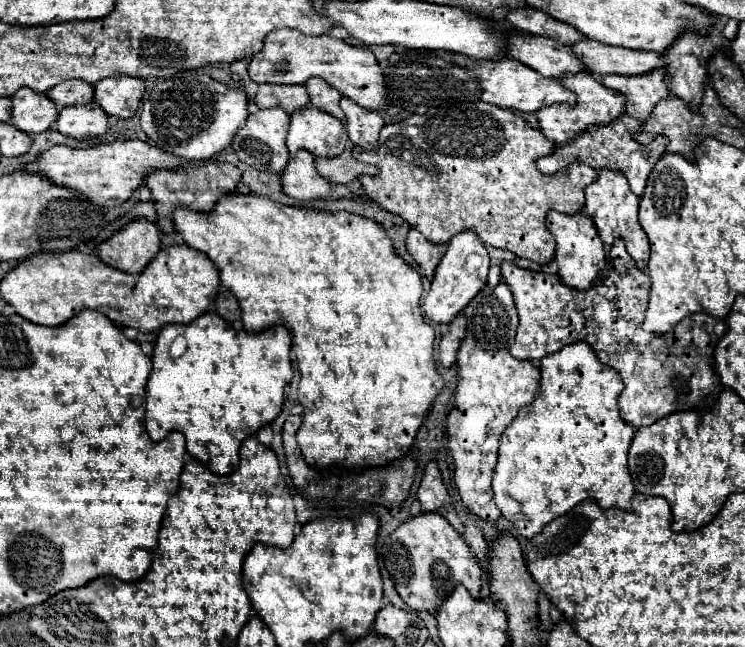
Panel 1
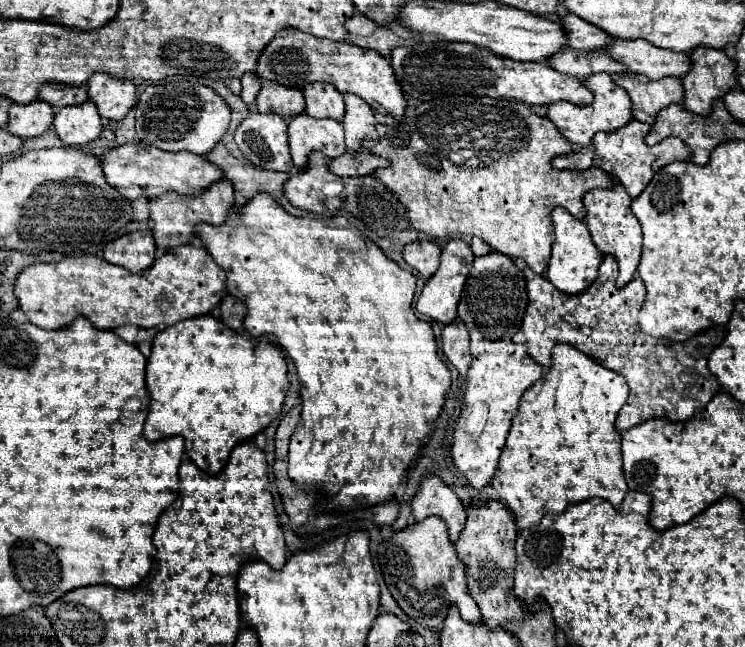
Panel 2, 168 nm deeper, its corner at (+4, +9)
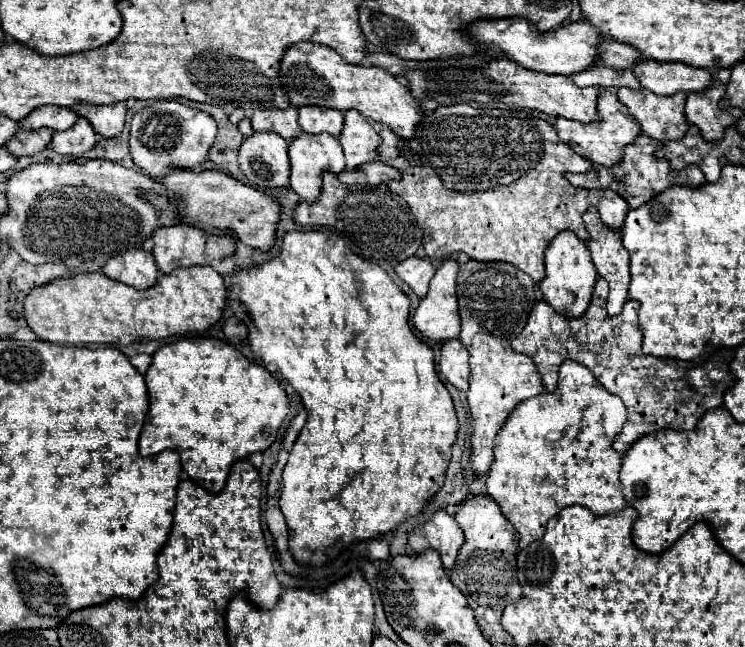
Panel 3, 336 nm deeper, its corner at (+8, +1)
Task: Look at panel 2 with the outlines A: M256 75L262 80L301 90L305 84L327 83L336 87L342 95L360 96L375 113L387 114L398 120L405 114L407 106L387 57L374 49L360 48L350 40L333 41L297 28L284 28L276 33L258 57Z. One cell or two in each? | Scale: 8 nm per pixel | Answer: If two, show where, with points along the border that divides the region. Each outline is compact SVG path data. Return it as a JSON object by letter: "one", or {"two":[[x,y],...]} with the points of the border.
{"A":"one"}

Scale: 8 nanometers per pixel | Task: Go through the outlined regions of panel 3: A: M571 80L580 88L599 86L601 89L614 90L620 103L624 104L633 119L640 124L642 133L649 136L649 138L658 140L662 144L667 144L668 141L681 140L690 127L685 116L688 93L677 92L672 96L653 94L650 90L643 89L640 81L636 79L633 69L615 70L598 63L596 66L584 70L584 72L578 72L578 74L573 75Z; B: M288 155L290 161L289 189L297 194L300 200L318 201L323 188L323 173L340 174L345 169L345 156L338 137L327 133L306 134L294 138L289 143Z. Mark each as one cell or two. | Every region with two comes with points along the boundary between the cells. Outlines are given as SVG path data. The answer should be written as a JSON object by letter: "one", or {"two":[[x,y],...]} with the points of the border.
{"A":{"two":[[643,89],[637,90],[621,86],[614,90]]},"B":"one"}

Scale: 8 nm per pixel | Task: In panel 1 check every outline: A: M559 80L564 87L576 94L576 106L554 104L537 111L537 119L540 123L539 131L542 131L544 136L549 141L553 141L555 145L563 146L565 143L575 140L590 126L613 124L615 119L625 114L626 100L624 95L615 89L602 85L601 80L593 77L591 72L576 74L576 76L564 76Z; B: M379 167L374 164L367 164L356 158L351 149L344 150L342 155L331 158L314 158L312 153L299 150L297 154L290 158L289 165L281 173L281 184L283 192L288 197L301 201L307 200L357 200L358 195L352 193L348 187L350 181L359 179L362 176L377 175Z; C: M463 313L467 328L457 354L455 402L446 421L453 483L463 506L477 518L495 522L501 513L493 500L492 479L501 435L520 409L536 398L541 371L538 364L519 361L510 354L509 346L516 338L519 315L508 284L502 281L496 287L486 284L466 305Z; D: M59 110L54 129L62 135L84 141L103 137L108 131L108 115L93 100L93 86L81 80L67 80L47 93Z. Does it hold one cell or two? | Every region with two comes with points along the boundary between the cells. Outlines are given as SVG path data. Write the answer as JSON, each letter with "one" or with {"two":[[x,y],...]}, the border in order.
{"A":"one","B":{"two":[[315,158],[315,169],[321,175],[333,183],[345,184]]},"C":"one","D":{"two":[[92,101],[72,104],[59,110]]}}

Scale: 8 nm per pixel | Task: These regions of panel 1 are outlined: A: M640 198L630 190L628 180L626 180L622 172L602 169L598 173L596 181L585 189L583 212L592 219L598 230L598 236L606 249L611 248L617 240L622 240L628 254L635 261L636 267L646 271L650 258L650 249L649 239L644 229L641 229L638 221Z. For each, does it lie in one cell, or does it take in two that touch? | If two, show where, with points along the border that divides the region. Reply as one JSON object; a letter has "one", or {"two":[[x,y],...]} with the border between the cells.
{"A":"one"}

